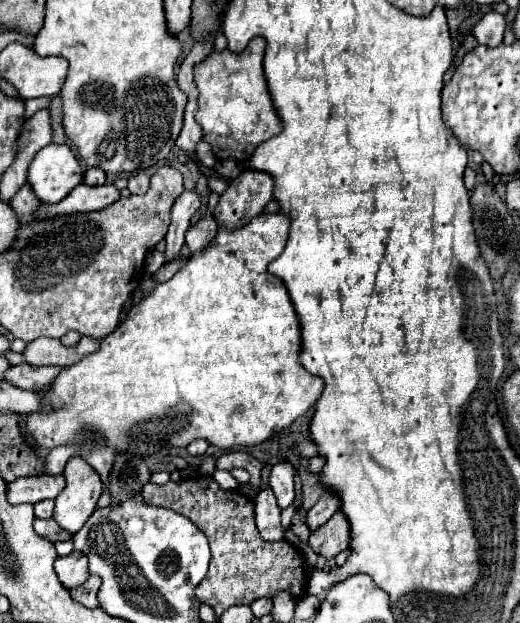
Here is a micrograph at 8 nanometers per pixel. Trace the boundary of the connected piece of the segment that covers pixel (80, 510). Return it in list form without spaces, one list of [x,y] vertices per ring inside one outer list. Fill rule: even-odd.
[[[73,456],[67,462],[63,476],[67,486],[55,500],[53,518],[63,530],[75,534],[93,514],[95,504],[103,492],[103,482],[81,456]]]

